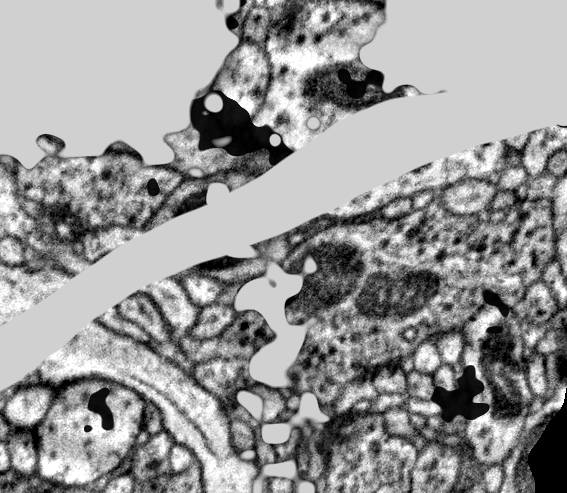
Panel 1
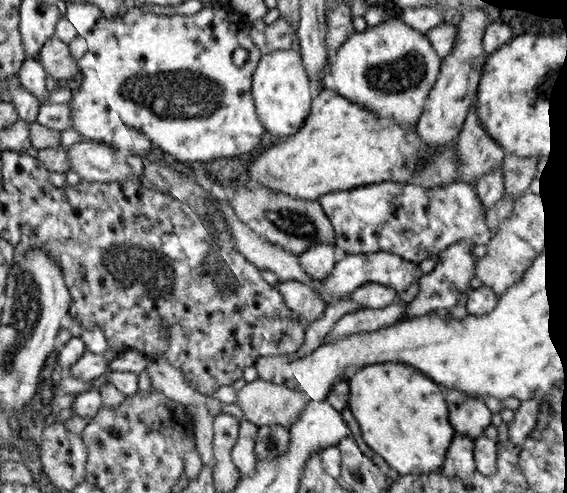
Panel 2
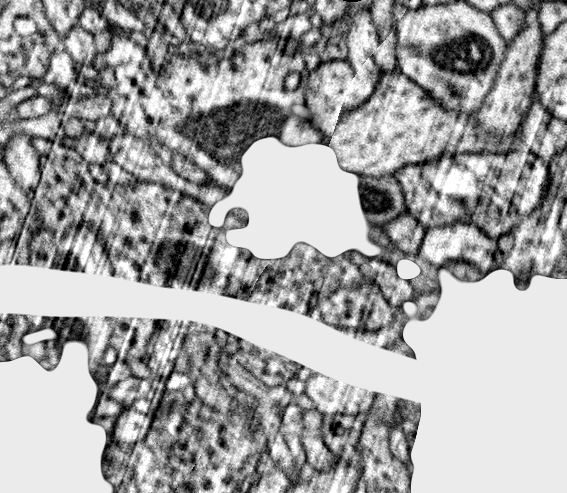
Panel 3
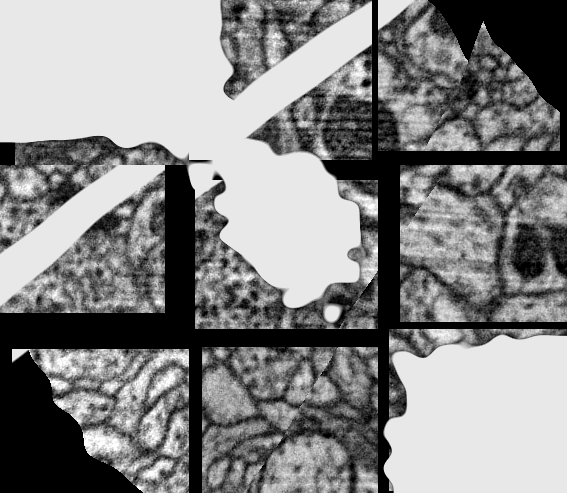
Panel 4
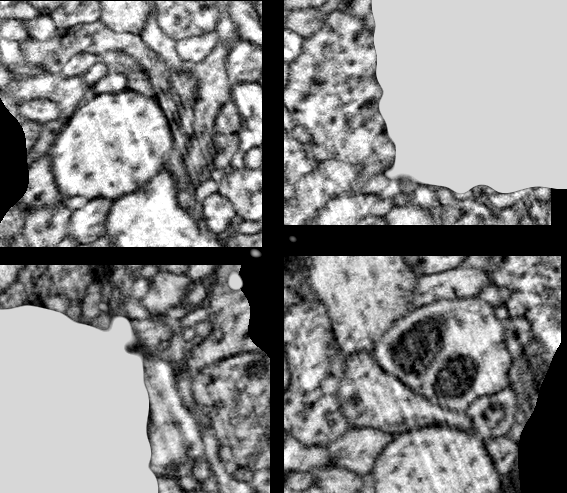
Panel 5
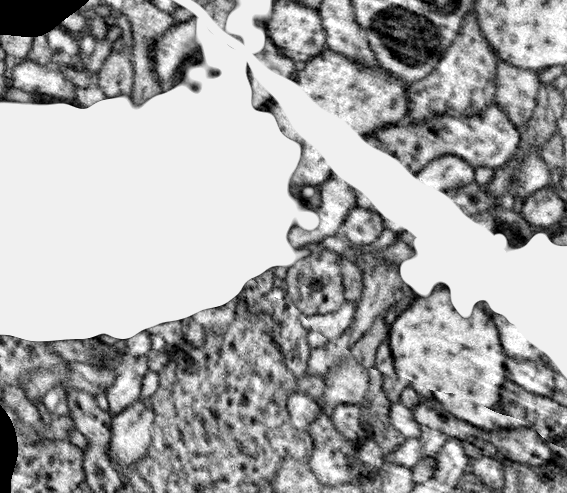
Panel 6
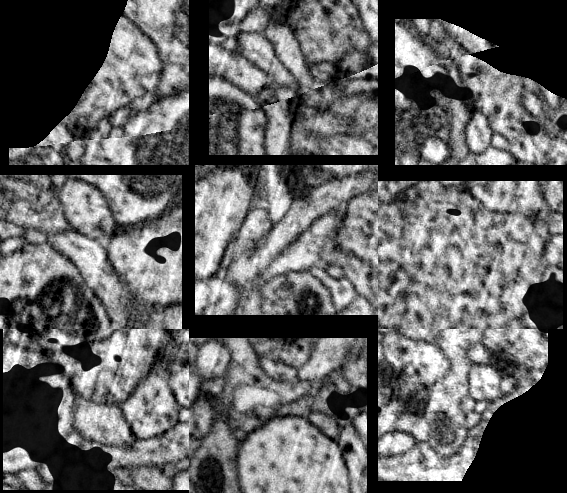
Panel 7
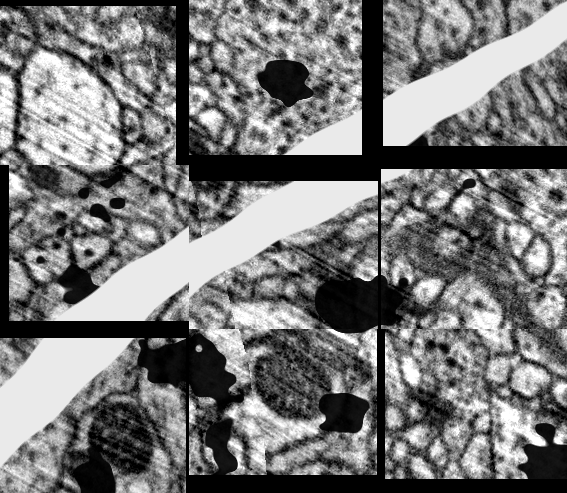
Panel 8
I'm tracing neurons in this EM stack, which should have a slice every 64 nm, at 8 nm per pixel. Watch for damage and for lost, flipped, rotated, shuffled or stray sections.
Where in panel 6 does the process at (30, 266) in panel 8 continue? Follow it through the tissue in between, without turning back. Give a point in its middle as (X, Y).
(486, 139)

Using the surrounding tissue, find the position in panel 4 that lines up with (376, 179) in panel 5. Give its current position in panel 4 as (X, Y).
(161, 380)

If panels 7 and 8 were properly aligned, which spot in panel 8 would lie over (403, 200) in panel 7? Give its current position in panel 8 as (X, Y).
(404, 181)

